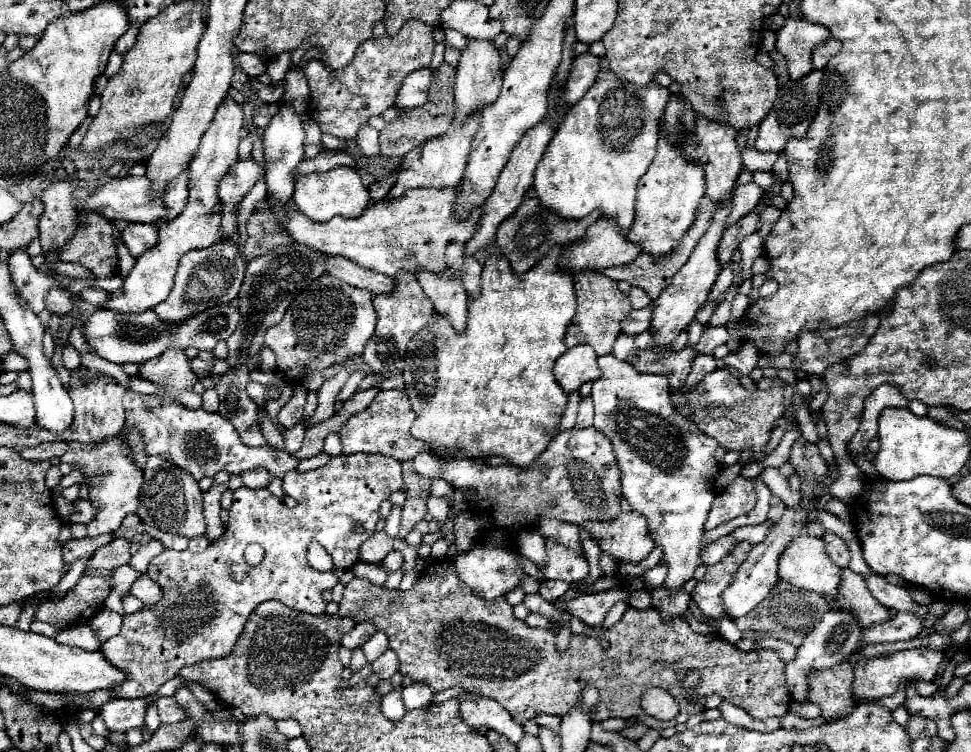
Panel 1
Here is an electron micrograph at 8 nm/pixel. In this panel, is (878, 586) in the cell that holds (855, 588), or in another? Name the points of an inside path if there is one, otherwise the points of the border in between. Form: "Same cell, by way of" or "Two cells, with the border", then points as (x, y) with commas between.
Two cells, with the border (862, 575), (862, 577), (865, 579), (869, 592), (881, 604), (883, 604), (883, 606), (886, 606), (889, 609)

